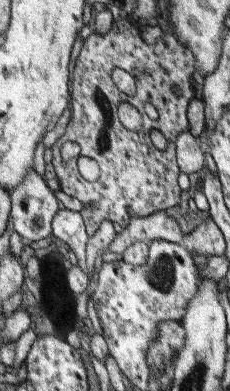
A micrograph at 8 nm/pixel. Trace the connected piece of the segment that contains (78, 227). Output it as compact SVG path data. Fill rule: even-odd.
M59 210L52 221L52 234L69 245L78 260L77 266L91 278L93 274L88 271L85 252L89 235L80 212Z

